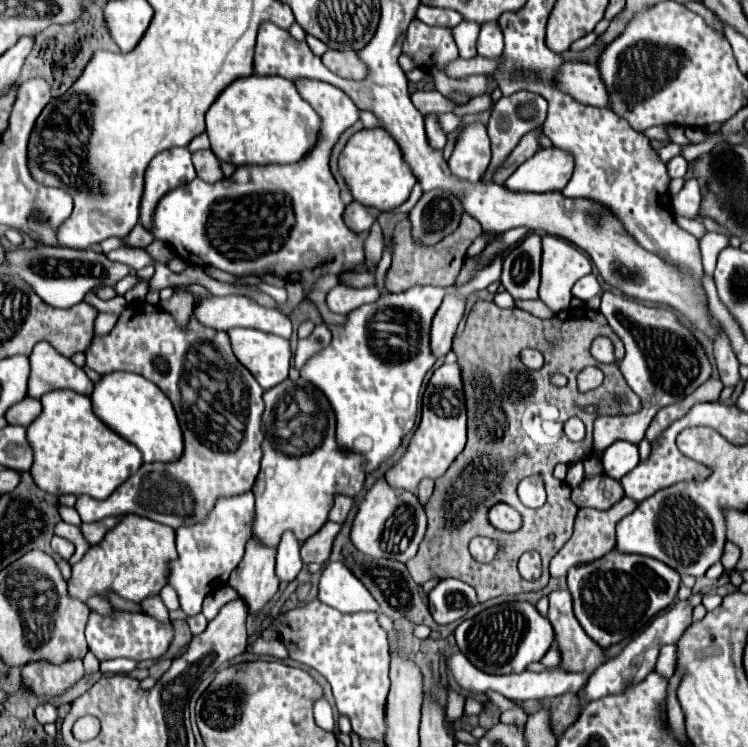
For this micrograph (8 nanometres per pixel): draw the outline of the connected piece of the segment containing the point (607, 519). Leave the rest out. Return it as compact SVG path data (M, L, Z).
M624 497L620 499L616 505L612 505L610 509L606 511L600 511L600 509L580 509L578 515L576 515L576 523L574 523L574 535L570 537L570 541L558 551L558 555L555 555L549 564L549 572L552 577L566 577L569 569L580 565L580 563L592 563L600 557L604 557L606 553L610 553L614 549L614 527L616 523L630 515L634 509L636 509L636 501L630 499L630 497Z

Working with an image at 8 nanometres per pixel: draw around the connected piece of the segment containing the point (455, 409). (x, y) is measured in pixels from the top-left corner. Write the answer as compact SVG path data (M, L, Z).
M440 365L424 393L422 401L422 421L414 431L410 447L406 455L386 473L386 481L394 489L404 489L410 493L418 493L418 483L424 477L438 479L442 477L454 459L462 453L466 445L466 407L464 407L464 393L462 393L462 379L460 367L454 365Z

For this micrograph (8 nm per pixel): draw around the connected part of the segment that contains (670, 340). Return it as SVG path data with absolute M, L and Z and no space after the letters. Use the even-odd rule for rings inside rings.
M604 291L600 313L604 313L608 325L624 341L626 357L620 361L620 371L632 391L640 397L642 409L640 413L630 415L598 417L594 423L594 449L606 449L618 439L638 445L658 409L672 405L698 389L712 375L712 365L692 329L680 323L670 309L646 307L622 293Z

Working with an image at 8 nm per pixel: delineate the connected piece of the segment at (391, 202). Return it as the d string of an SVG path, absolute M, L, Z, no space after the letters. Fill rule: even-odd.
M362 129L358 131L340 155L340 171L344 181L348 183L354 201L374 207L378 211L392 211L400 207L412 193L416 185L416 177L412 175L412 167L404 161L400 145L386 129Z

